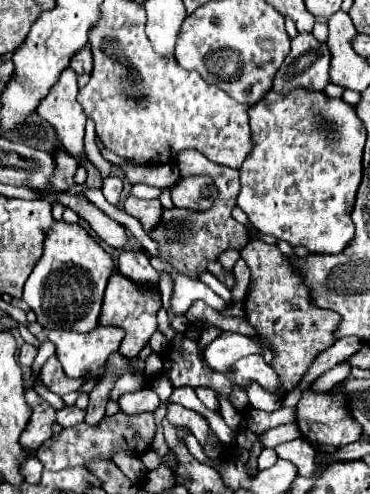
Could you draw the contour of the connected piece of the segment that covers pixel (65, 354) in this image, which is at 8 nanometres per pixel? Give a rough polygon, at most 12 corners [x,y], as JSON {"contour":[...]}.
{"contour":[[54,329],[48,339],[68,377],[86,377],[118,351],[124,329]]}

